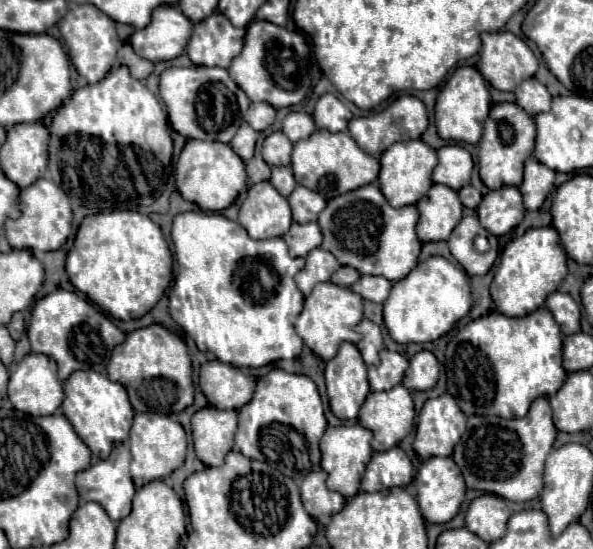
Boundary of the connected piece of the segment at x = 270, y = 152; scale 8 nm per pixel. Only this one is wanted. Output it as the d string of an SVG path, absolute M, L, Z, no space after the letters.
M279 130L279 132L271 132L265 138L261 154L269 166L289 166L291 164L291 150L293 150L291 140Z

